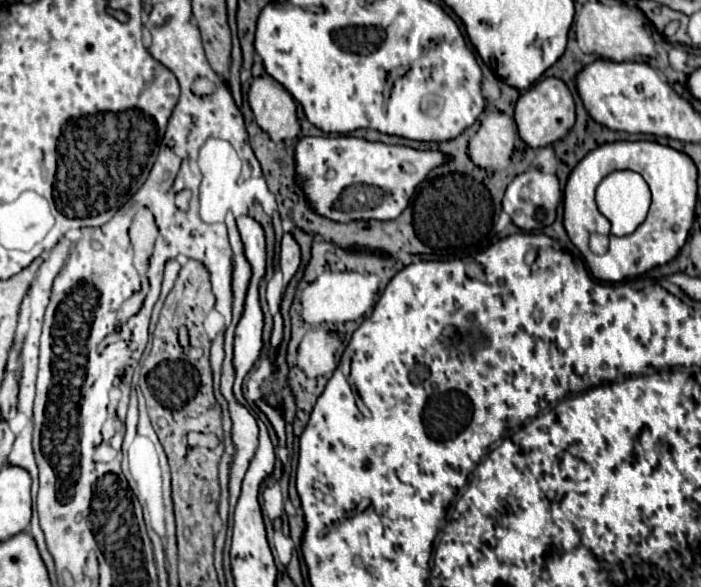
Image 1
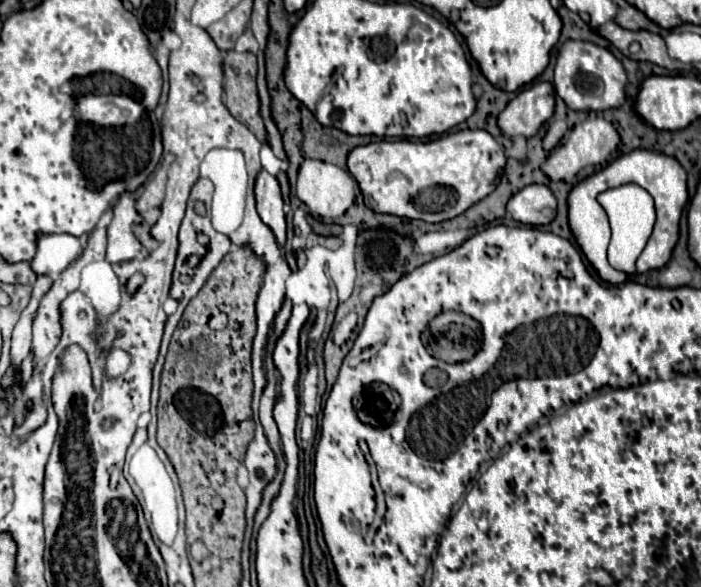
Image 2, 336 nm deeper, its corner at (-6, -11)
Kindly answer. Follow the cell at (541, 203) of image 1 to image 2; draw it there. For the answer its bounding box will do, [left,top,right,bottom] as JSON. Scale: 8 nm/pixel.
[507,185,557,225]

